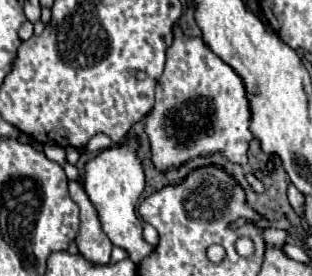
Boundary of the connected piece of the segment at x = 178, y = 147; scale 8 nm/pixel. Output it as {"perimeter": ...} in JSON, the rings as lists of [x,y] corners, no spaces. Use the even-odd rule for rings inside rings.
{"perimeter":[[[173,25],[173,43],[167,49],[167,63],[161,79],[155,87],[155,107],[147,115],[145,133],[149,137],[151,147],[151,161],[157,171],[165,173],[171,167],[181,167],[195,157],[207,157],[213,153],[225,155],[231,163],[245,165],[247,163],[247,147],[253,139],[249,131],[249,107],[243,91],[243,81],[227,63],[223,63],[205,43],[201,37],[187,37],[181,27]],[[199,97],[211,99],[211,123],[213,131],[193,131],[193,127],[187,127],[187,139],[179,142],[179,127],[171,121],[171,111],[179,107],[179,103],[199,101]]]}

